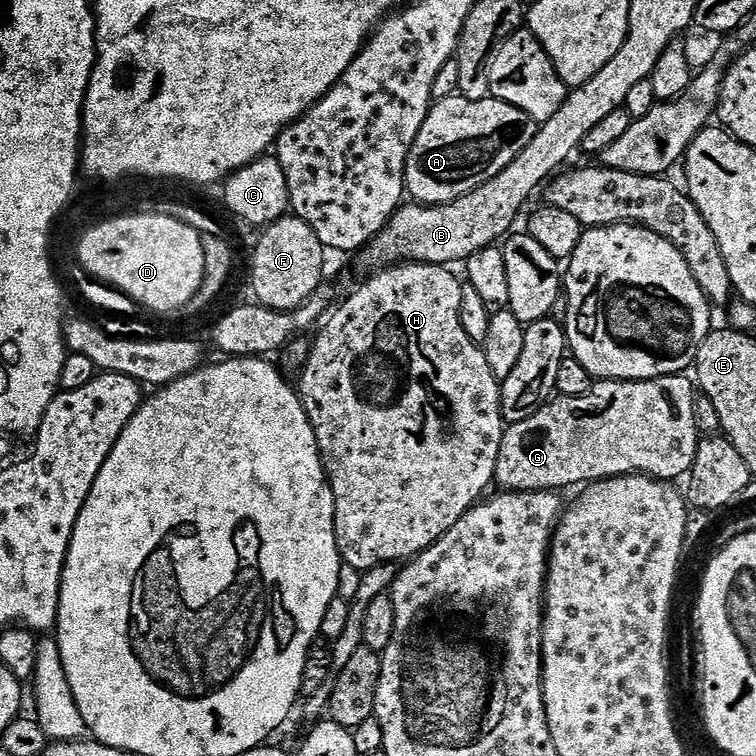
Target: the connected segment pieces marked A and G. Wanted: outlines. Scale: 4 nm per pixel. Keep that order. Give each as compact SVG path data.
M457 94L445 100L436 100L406 158L404 186L407 195L422 204L449 204L470 194L478 186L502 174L502 170L506 170L506 166L510 166L510 162L514 162L514 158L518 158L526 146L530 146L530 138L534 138L537 127L537 120L530 118L530 114L495 98L471 100Z
M684 374L653 380L596 380L585 396L557 395L530 418L505 427L495 483L505 492L543 492L637 474L679 481L679 476L687 477L691 473L694 454L702 439L696 424L697 401L697 389Z

